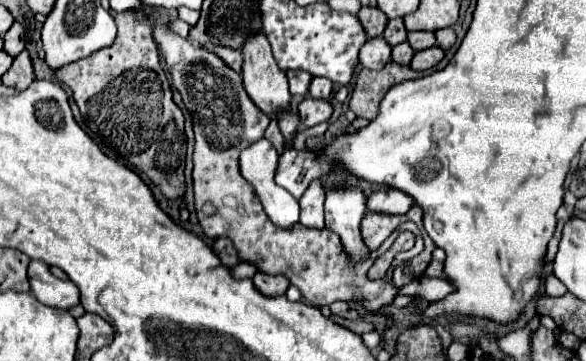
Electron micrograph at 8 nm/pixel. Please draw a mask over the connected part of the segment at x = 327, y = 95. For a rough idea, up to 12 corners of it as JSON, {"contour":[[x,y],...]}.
{"contour":[[313,77],[309,95],[331,99],[333,83],[325,77]]}

